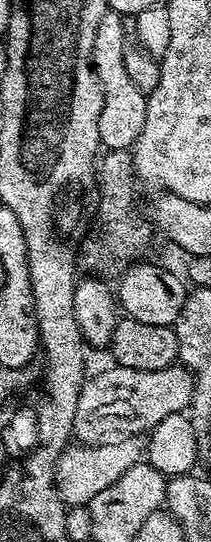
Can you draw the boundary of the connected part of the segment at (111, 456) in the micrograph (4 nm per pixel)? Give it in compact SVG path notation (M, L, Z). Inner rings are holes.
M122 437L108 443L67 446L59 455L54 470L54 484L62 502L72 507L88 505L96 493L108 489L112 481L120 481L120 477L124 477L132 465L143 462L145 450L146 439L142 437Z

